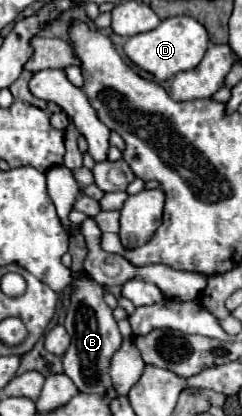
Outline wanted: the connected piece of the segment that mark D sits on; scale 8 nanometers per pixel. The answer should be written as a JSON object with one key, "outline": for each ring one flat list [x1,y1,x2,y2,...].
{"outline":[[175,16,163,20,155,30,131,36,123,46,123,52,133,64,151,72,157,80,169,80,177,72,193,70,201,62,207,48,209,48,209,38,203,24,199,24,191,16]]}

